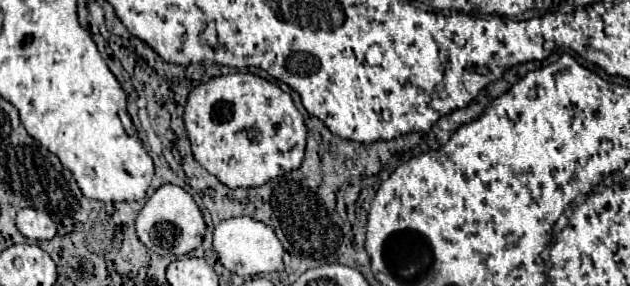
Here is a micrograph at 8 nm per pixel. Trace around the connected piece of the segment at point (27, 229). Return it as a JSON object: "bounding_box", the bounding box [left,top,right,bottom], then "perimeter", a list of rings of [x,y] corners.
{"bounding_box":[17,208,57,240],"perimeter":[[[23,208],[17,214],[17,228],[29,240],[51,240],[57,232],[55,222],[49,214],[35,208]]]}

